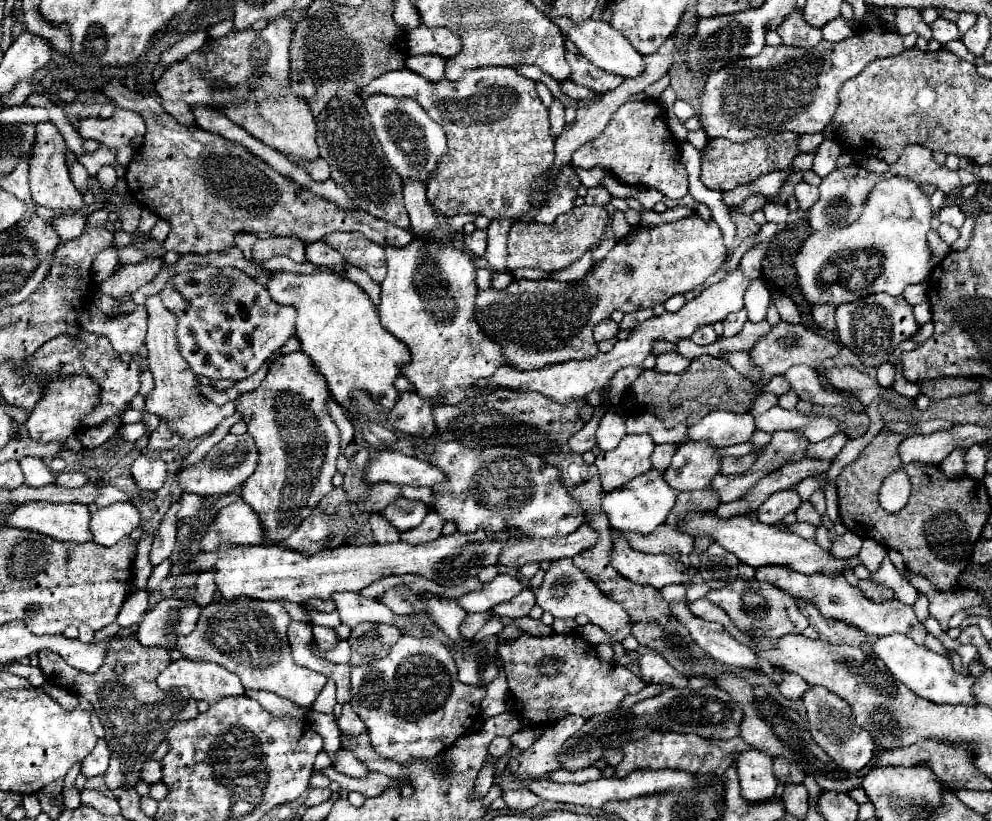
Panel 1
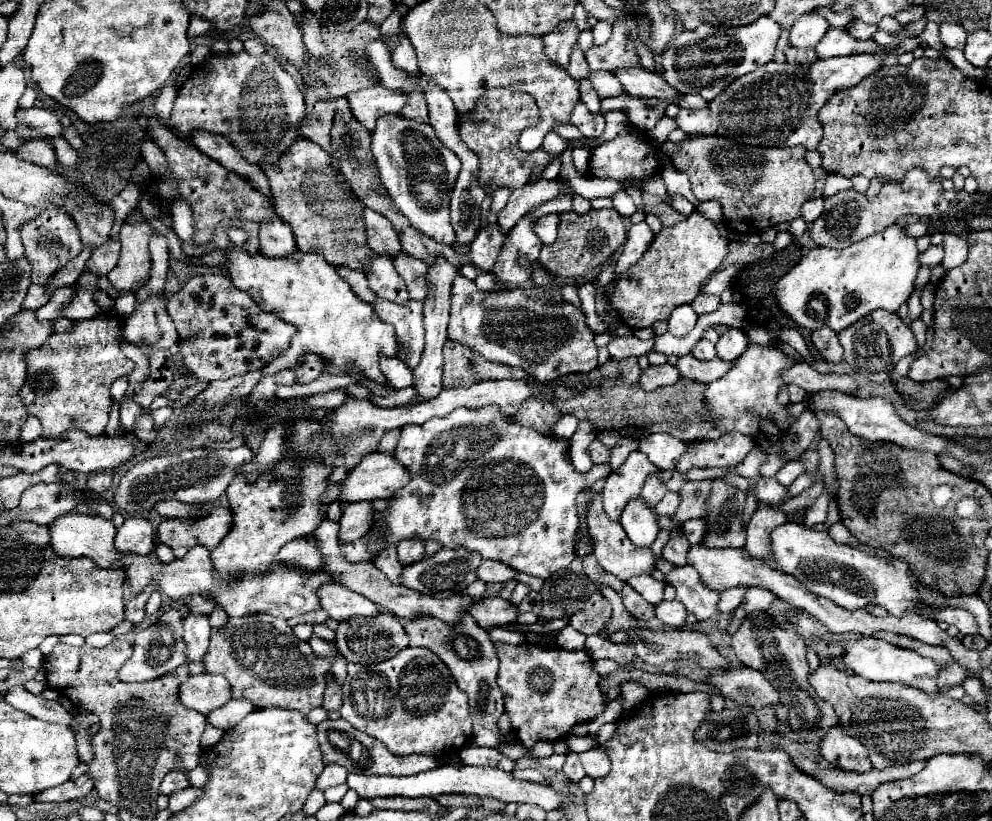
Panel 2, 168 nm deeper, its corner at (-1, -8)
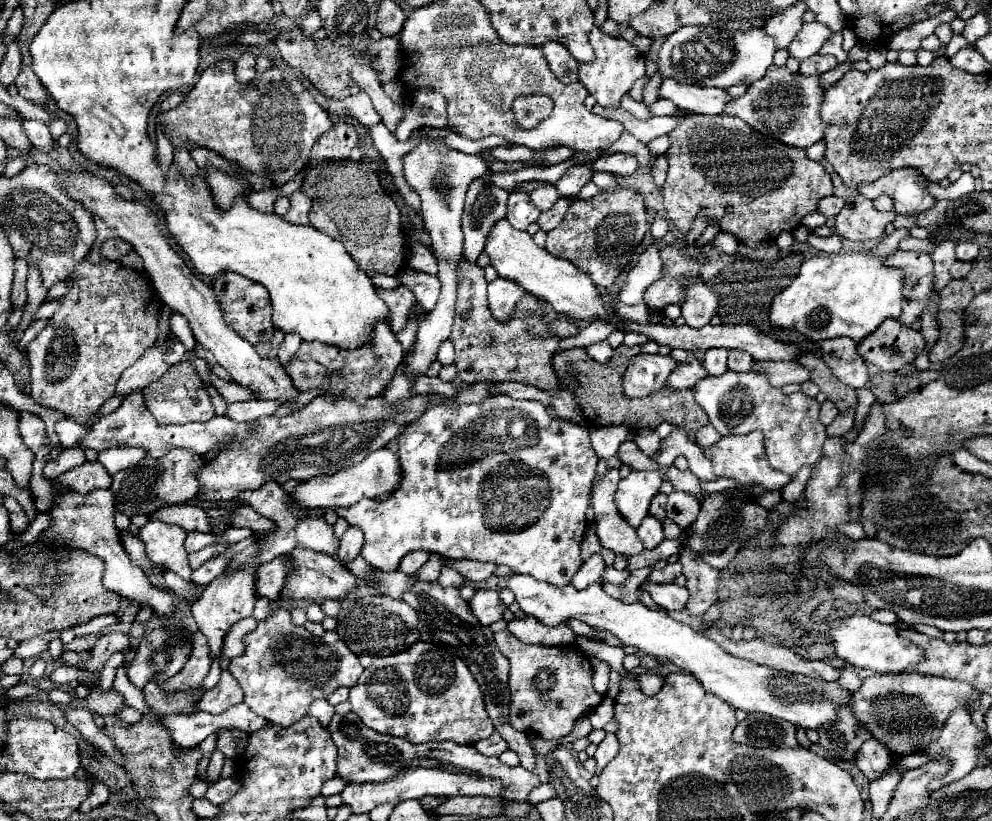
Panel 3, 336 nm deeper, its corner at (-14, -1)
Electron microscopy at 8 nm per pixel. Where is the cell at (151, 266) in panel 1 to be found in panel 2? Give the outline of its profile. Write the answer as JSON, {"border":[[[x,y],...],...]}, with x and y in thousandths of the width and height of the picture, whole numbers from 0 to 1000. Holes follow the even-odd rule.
{"border":[[[153,357],[141,367],[135,381],[125,391],[125,410],[139,423],[155,420],[159,425],[171,425],[179,418],[179,406],[167,381],[165,369],[165,357]]]}

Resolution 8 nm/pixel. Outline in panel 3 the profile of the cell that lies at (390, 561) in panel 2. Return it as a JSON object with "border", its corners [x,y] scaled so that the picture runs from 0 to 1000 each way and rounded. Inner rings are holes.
{"border":[[[418,709],[418,714],[408,721],[406,731],[420,743],[422,748],[422,770],[426,782],[436,782],[441,787],[451,789],[453,794],[461,797],[475,816],[479,828],[485,836],[485,843],[489,845],[491,855],[491,870],[499,882],[499,889],[511,901],[513,914],[517,914],[523,921],[523,933],[537,938],[539,935],[539,921],[541,916],[535,911],[531,894],[521,892],[513,882],[513,843],[511,843],[511,823],[513,823],[513,809],[511,801],[499,789],[497,770],[493,762],[485,762],[483,755],[473,743],[473,736],[463,726],[463,719],[459,716],[447,716],[441,709]]]}

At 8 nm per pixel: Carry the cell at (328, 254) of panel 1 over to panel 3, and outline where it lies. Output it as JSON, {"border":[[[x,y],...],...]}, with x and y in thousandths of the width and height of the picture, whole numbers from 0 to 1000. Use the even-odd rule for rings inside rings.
{"border":[[[410,348],[398,353],[380,353],[384,365],[392,373],[392,397],[396,404],[404,404],[410,395],[410,385],[418,370],[418,361]]]}

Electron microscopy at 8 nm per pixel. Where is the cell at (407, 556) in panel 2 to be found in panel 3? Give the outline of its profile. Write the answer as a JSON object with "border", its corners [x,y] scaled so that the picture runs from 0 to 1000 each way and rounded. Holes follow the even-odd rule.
{"border":[[[414,672],[414,675],[410,675],[410,677],[404,682],[402,694],[408,697],[408,699],[414,699],[416,692],[424,692],[424,689],[430,685],[430,680],[432,680],[430,672]]]}

